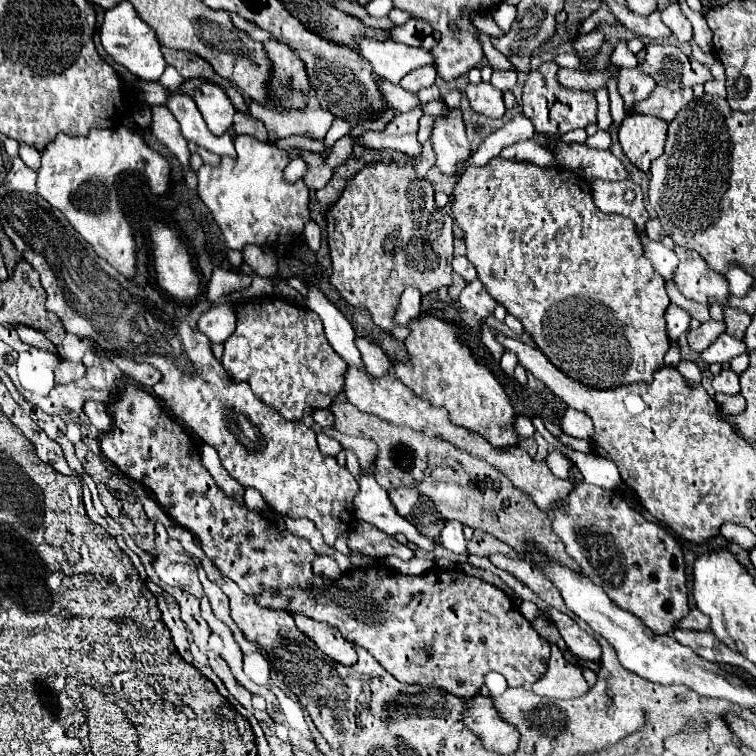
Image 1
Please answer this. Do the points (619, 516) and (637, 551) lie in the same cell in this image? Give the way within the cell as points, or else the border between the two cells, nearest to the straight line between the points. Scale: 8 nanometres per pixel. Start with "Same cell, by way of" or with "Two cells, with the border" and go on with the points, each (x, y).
Same cell, by way of (613, 530)

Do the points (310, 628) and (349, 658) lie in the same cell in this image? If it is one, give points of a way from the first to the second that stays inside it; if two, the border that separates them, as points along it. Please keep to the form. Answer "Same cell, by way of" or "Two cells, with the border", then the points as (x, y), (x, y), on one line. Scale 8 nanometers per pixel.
Same cell, by way of (329, 639)

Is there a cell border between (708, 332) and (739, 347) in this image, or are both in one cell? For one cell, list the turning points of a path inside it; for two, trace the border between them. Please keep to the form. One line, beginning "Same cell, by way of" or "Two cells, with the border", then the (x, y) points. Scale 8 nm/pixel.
Two cells, with the border (701, 354), (707, 348), (709, 348), (711, 344), (714, 344), (715, 340), (717, 340), (717, 338), (719, 338), (721, 334), (726, 333)

